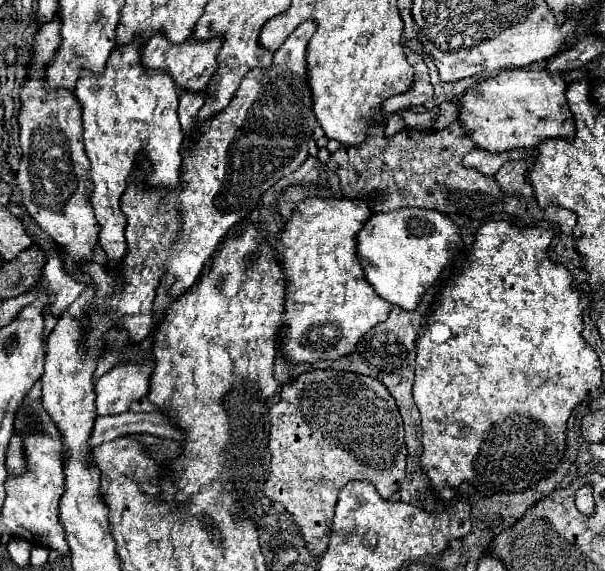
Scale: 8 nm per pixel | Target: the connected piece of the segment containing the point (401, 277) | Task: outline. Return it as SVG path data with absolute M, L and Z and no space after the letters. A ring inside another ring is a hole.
M400 208L390 214L374 214L358 234L358 260L366 272L366 280L376 288L378 296L404 310L414 310L426 290L438 280L440 272L450 264L450 250L460 244L458 226L444 214L422 208Z

